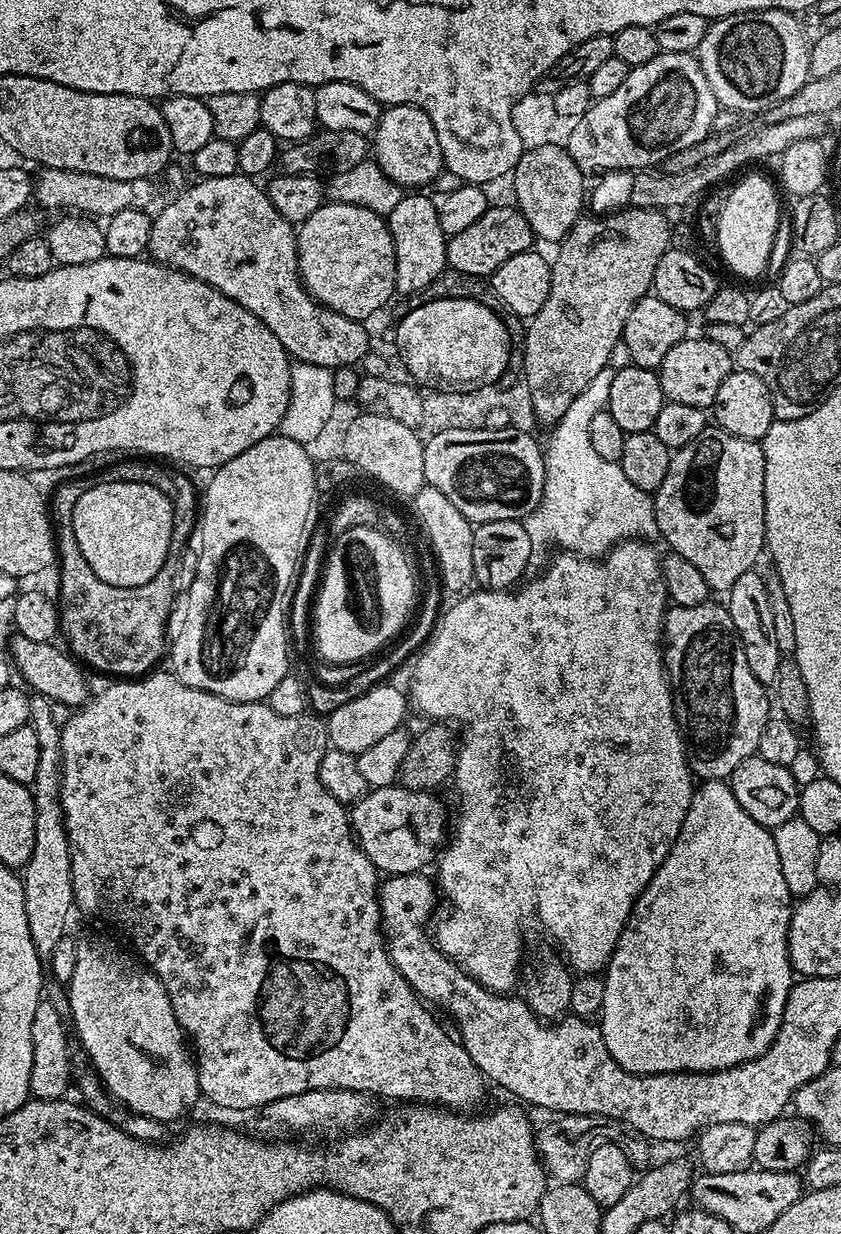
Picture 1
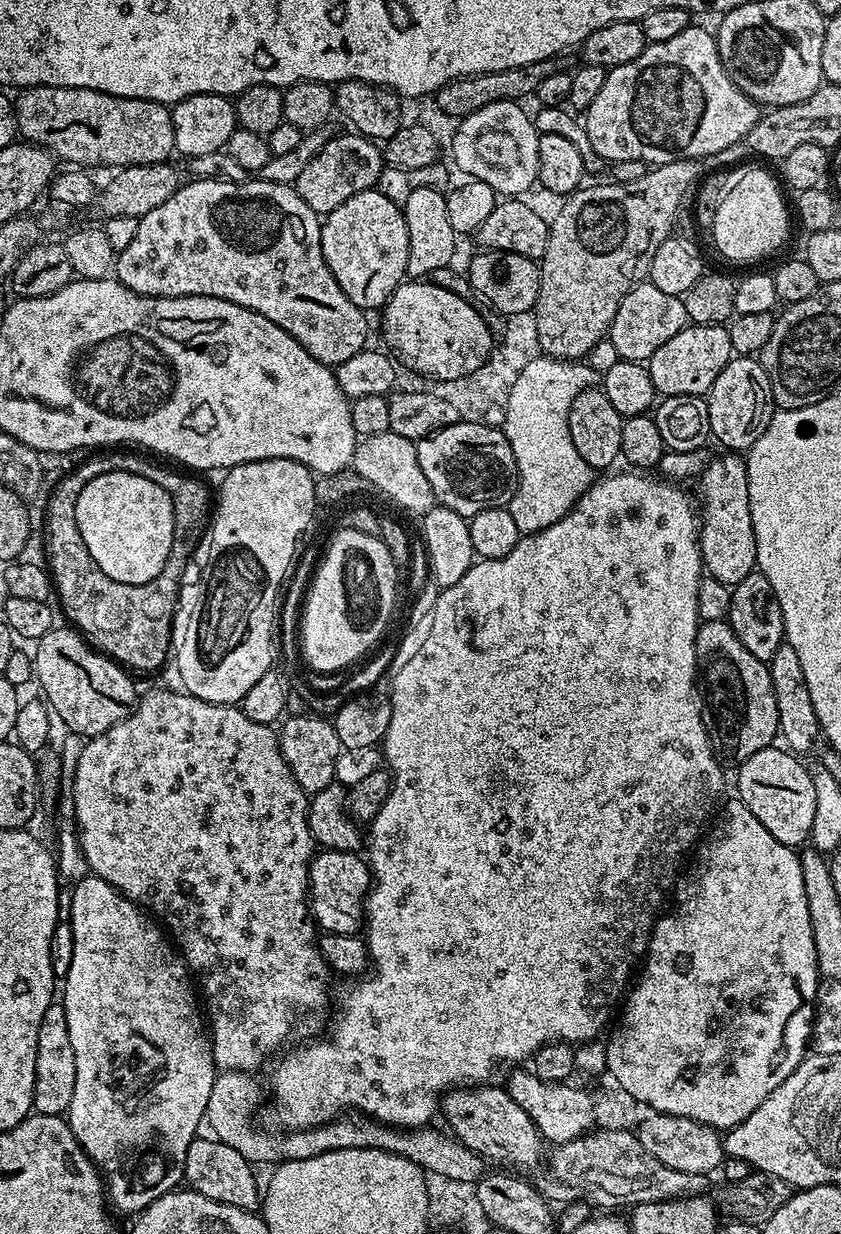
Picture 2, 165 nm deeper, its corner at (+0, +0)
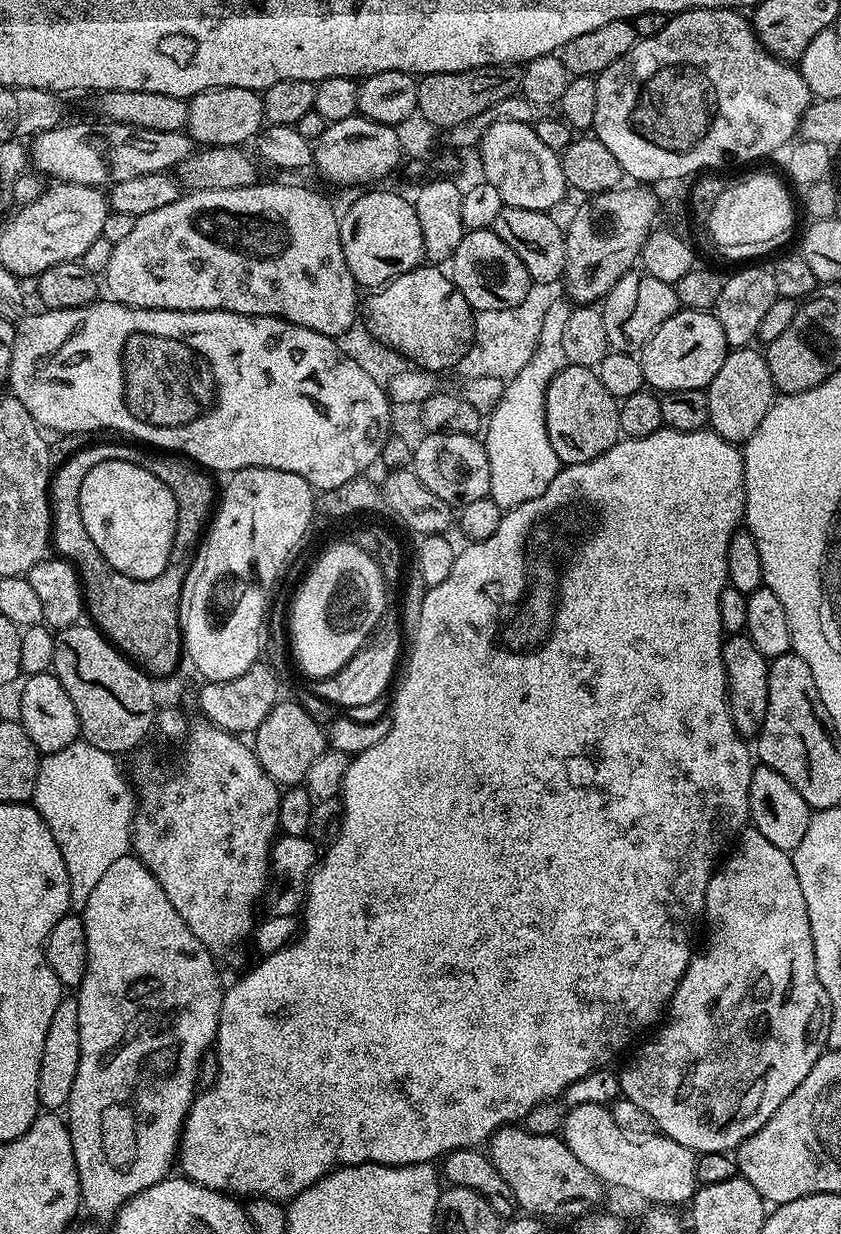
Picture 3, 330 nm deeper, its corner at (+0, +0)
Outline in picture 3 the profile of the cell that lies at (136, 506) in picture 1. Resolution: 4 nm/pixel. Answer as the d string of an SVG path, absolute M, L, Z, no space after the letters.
M129 460L98 462L98 466L94 466L94 470L90 470L82 482L80 517L89 542L106 558L106 562L110 562L110 566L114 566L114 570L135 580L158 578L158 574L166 570L170 546L176 537L174 494L170 494L170 486L166 486L162 478L158 478L142 465Z

